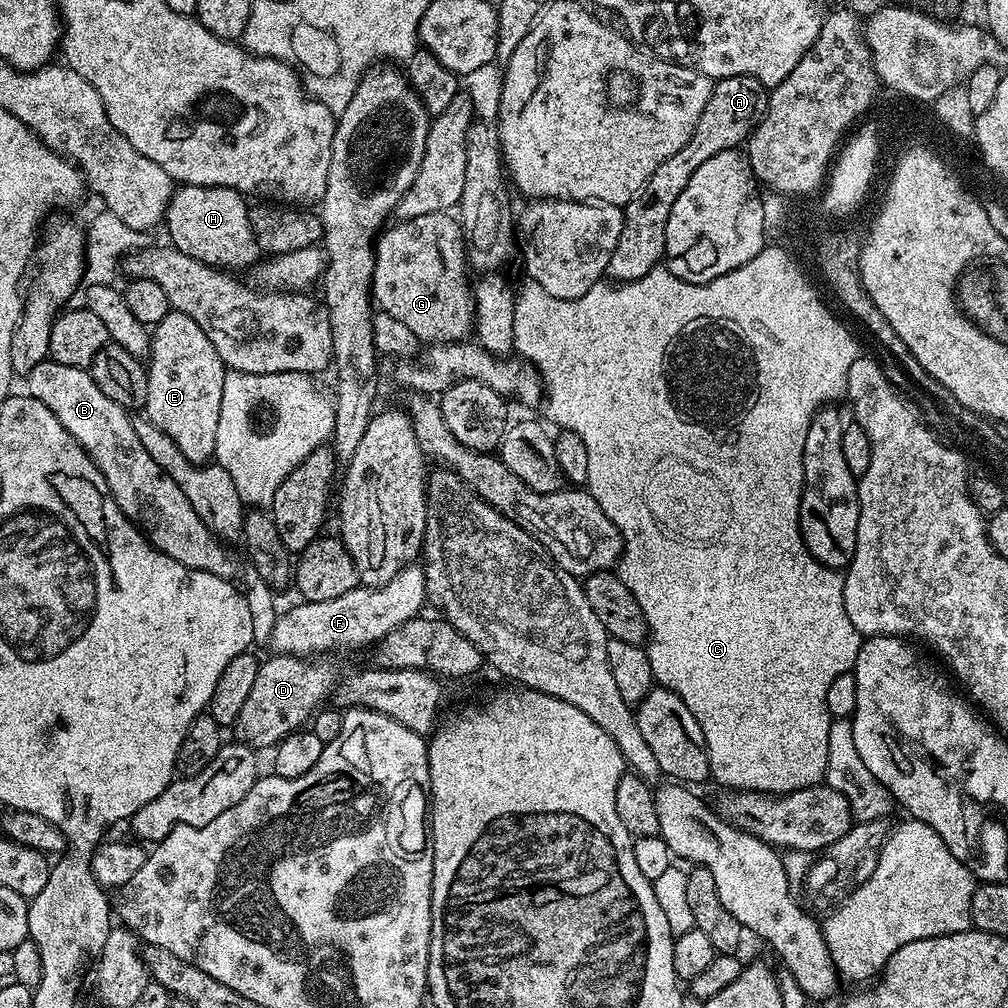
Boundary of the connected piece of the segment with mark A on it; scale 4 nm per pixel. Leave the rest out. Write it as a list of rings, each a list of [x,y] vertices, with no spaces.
[[[731,76],[713,83],[710,102],[706,102],[706,110],[702,110],[702,118],[698,118],[698,126],[694,126],[690,142],[686,142],[678,154],[670,154],[670,158],[666,158],[666,162],[662,162],[662,166],[650,174],[640,193],[623,205],[622,235],[618,237],[618,246],[614,246],[614,254],[610,254],[607,270],[607,275],[613,281],[642,278],[664,260],[666,218],[670,218],[670,210],[674,210],[678,194],[682,194],[691,175],[708,158],[723,151],[739,149],[747,141],[757,122],[764,118],[768,108],[768,93],[767,87],[748,76]]]

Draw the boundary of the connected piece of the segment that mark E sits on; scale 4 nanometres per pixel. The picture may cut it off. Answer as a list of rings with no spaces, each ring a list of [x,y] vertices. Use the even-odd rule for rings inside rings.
[[[171,311],[150,332],[148,385],[142,412],[158,430],[178,442],[178,450],[195,464],[207,464],[216,455],[218,413],[222,411],[222,382],[226,371],[214,342],[190,314]]]

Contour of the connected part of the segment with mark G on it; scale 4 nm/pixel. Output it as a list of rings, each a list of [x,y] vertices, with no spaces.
[[[445,211],[400,220],[379,237],[374,247],[376,262],[372,298],[379,311],[390,314],[390,318],[398,318],[398,322],[403,322],[409,330],[414,330],[416,337],[428,346],[464,342],[473,335],[476,314],[473,285],[470,280],[468,282],[468,245],[464,239],[464,229],[455,215]]]

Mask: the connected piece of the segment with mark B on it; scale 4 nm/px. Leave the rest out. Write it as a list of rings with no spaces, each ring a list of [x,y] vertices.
[[[49,358],[30,370],[26,383],[27,395],[34,397],[45,412],[49,412],[53,420],[57,420],[60,427],[80,443],[94,466],[98,466],[102,478],[106,478],[108,492],[124,517],[132,521],[158,551],[174,558],[174,562],[182,562],[182,566],[191,572],[202,570],[206,574],[221,576],[223,580],[235,577],[236,564],[224,549],[227,547],[220,537],[211,532],[202,518],[198,518],[186,494],[178,490],[178,482],[174,482],[174,478],[170,478],[170,474],[146,454],[146,446],[142,446],[138,434],[134,434],[132,416],[118,406],[118,402],[106,398],[106,394],[98,390],[98,382],[94,382],[89,369],[62,366],[62,362]]]

